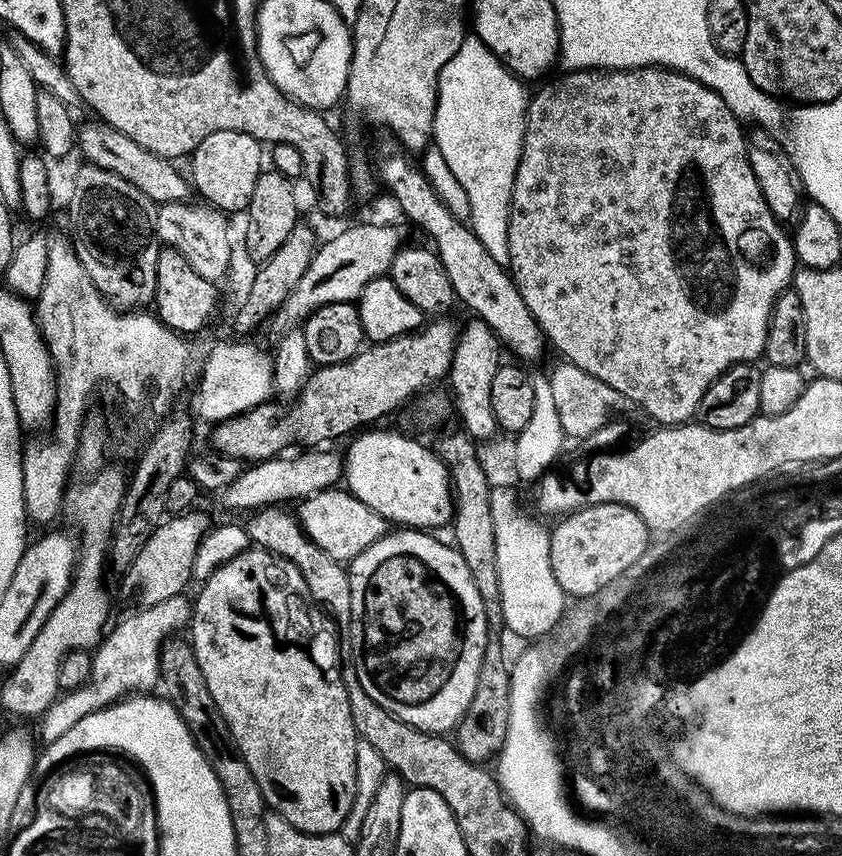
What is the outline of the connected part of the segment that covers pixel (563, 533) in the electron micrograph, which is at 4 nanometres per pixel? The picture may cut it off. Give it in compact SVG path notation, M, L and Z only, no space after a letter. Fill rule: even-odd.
M589 504L587 508L579 508L576 511L569 513L559 521L560 524L556 529L551 529L550 542L550 566L553 567L554 575L558 580L559 586L564 591L568 598L592 598L602 591L607 584L614 582L614 578L621 576L627 568L634 566L634 562L638 562L638 558L642 558L642 554L648 549L650 543L650 529L639 514L634 510L630 510L621 504Z

